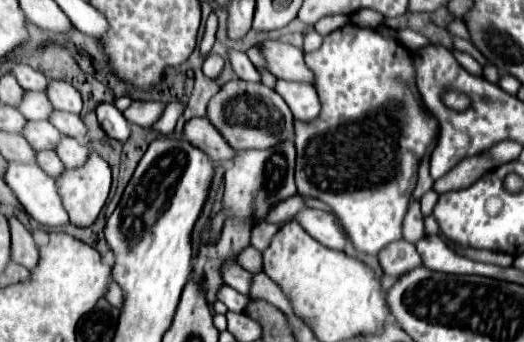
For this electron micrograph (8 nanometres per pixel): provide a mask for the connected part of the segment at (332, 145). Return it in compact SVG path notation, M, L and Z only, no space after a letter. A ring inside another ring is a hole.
M349 23L325 35L317 51L305 53L305 65L315 75L313 87L321 101L321 113L313 121L295 121L295 183L305 195L333 207L359 251L377 255L387 243L403 237L401 221L415 187L419 161L439 129L437 119L427 115L415 101L411 91L415 71L409 49L393 39L381 37L375 29L361 29Z

